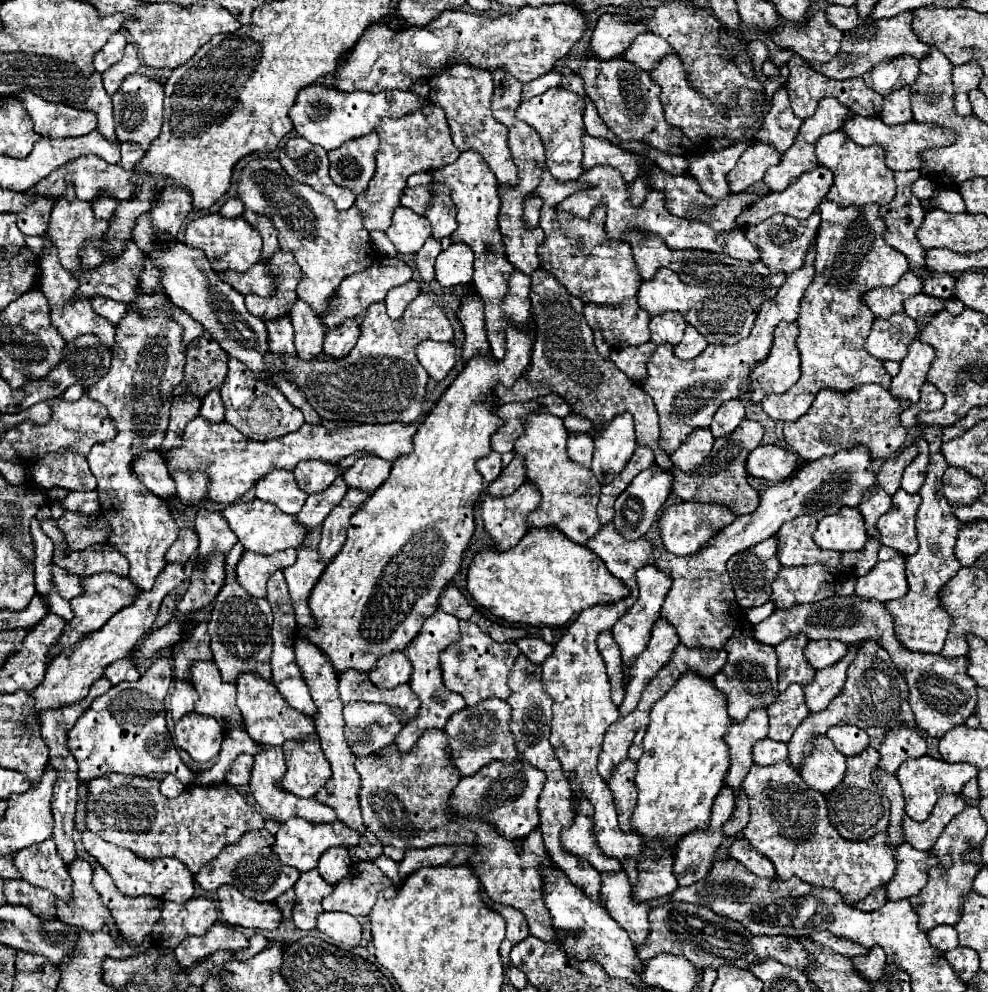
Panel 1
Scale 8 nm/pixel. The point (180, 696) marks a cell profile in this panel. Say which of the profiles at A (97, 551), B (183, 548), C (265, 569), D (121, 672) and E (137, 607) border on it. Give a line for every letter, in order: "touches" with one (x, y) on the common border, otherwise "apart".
A: apart
B: apart
C: apart
D: apart
E: apart

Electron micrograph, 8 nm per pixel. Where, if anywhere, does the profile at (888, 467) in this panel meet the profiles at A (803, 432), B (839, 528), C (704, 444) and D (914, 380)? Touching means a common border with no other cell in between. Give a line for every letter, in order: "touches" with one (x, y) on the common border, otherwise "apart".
A: touches (896, 453)
B: apart
C: apart
D: apart

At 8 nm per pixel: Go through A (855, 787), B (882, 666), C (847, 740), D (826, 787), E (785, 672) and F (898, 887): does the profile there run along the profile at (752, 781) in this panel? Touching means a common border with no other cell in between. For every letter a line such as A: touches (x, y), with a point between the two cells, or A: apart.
A: touches (839, 832)
B: touches (792, 765)
C: apart
D: touches (809, 786)
E: apart
F: touches (894, 871)

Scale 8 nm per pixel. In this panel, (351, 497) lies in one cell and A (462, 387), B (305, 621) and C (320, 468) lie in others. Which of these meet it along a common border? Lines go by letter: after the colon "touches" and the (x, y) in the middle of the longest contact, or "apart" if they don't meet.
A: touches (347, 528)
B: touches (320, 557)
C: apart

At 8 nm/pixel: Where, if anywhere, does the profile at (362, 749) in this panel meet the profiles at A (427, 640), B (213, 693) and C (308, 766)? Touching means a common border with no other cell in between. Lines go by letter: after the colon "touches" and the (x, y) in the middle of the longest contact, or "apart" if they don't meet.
A: touches (399, 731)
B: apart
C: apart

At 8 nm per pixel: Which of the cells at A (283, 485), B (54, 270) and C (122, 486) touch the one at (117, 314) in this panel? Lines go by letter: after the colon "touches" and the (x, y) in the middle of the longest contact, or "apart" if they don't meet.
A: apart
B: touches (99, 314)
C: touches (122, 317)

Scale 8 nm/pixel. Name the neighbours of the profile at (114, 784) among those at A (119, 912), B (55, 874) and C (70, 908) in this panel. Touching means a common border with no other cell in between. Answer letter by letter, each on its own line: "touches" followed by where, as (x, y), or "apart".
A: apart
B: apart
C: apart

